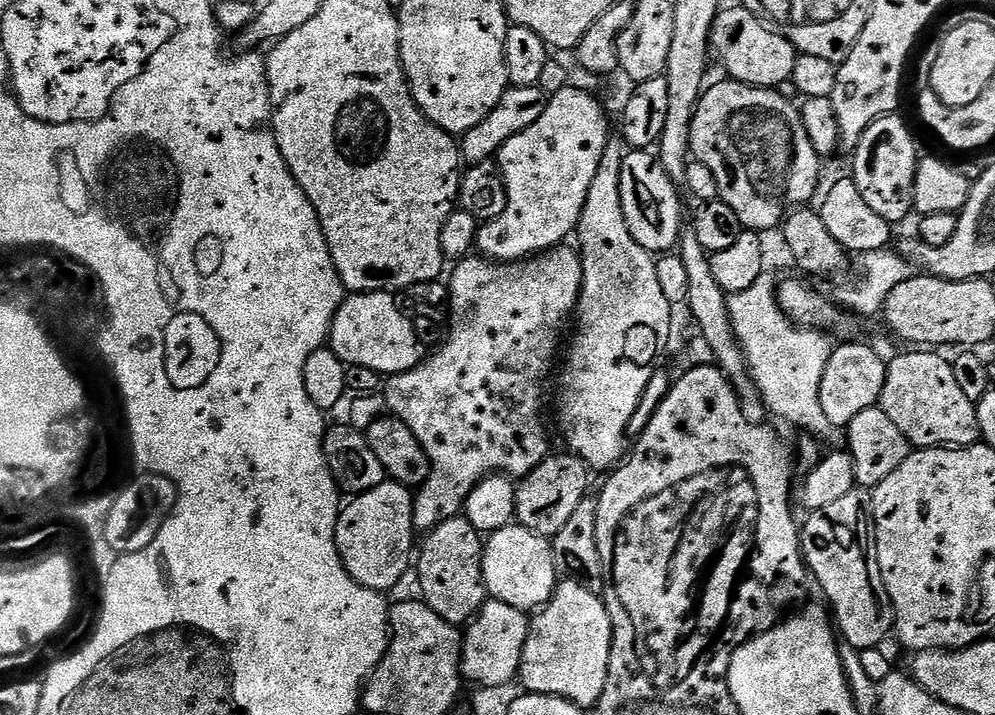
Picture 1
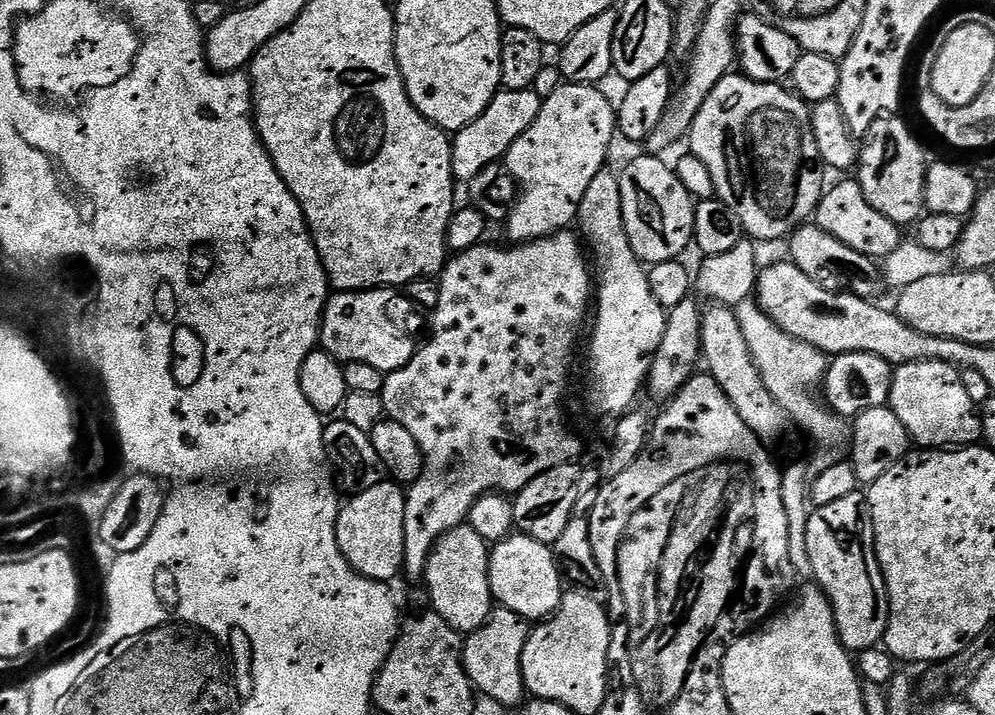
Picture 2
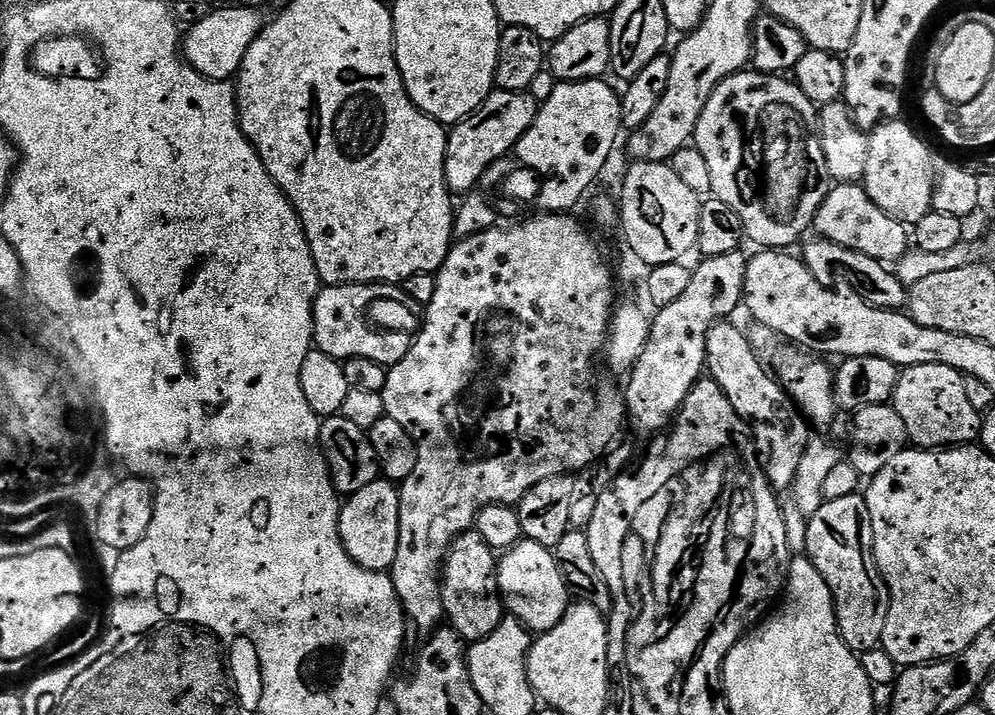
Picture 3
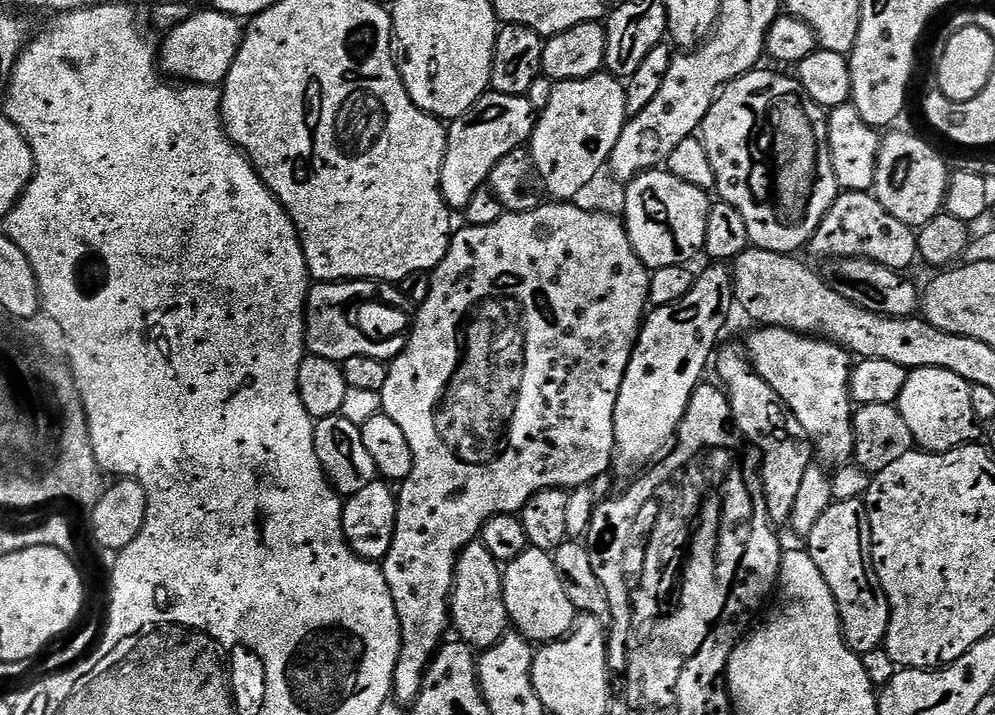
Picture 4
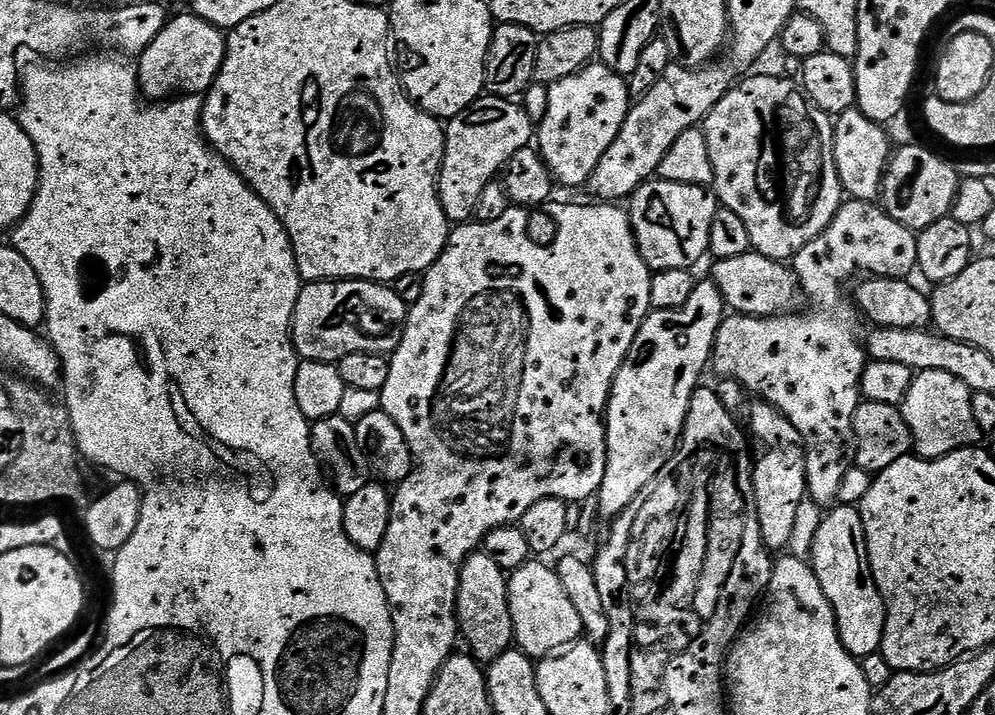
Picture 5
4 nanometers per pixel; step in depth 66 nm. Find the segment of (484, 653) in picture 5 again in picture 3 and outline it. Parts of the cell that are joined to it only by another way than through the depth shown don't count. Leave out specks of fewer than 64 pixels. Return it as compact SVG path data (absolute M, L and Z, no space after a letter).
M475 530L464 532L448 548L444 557L442 579L440 581L440 597L444 607L444 615L452 631L460 635L465 642L481 640L504 620L506 609L504 598L500 595L500 583L496 577L498 567L497 553L486 546L486 538Z

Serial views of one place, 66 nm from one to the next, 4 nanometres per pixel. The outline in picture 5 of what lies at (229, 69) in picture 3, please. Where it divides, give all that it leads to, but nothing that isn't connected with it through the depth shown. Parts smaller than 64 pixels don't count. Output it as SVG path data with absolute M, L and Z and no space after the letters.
M173 15L162 34L158 34L158 38L154 38L138 57L136 77L140 79L140 91L145 101L163 102L182 96L200 96L207 93L214 78L218 78L218 70L222 70L228 45L225 33L198 15L187 15Z

